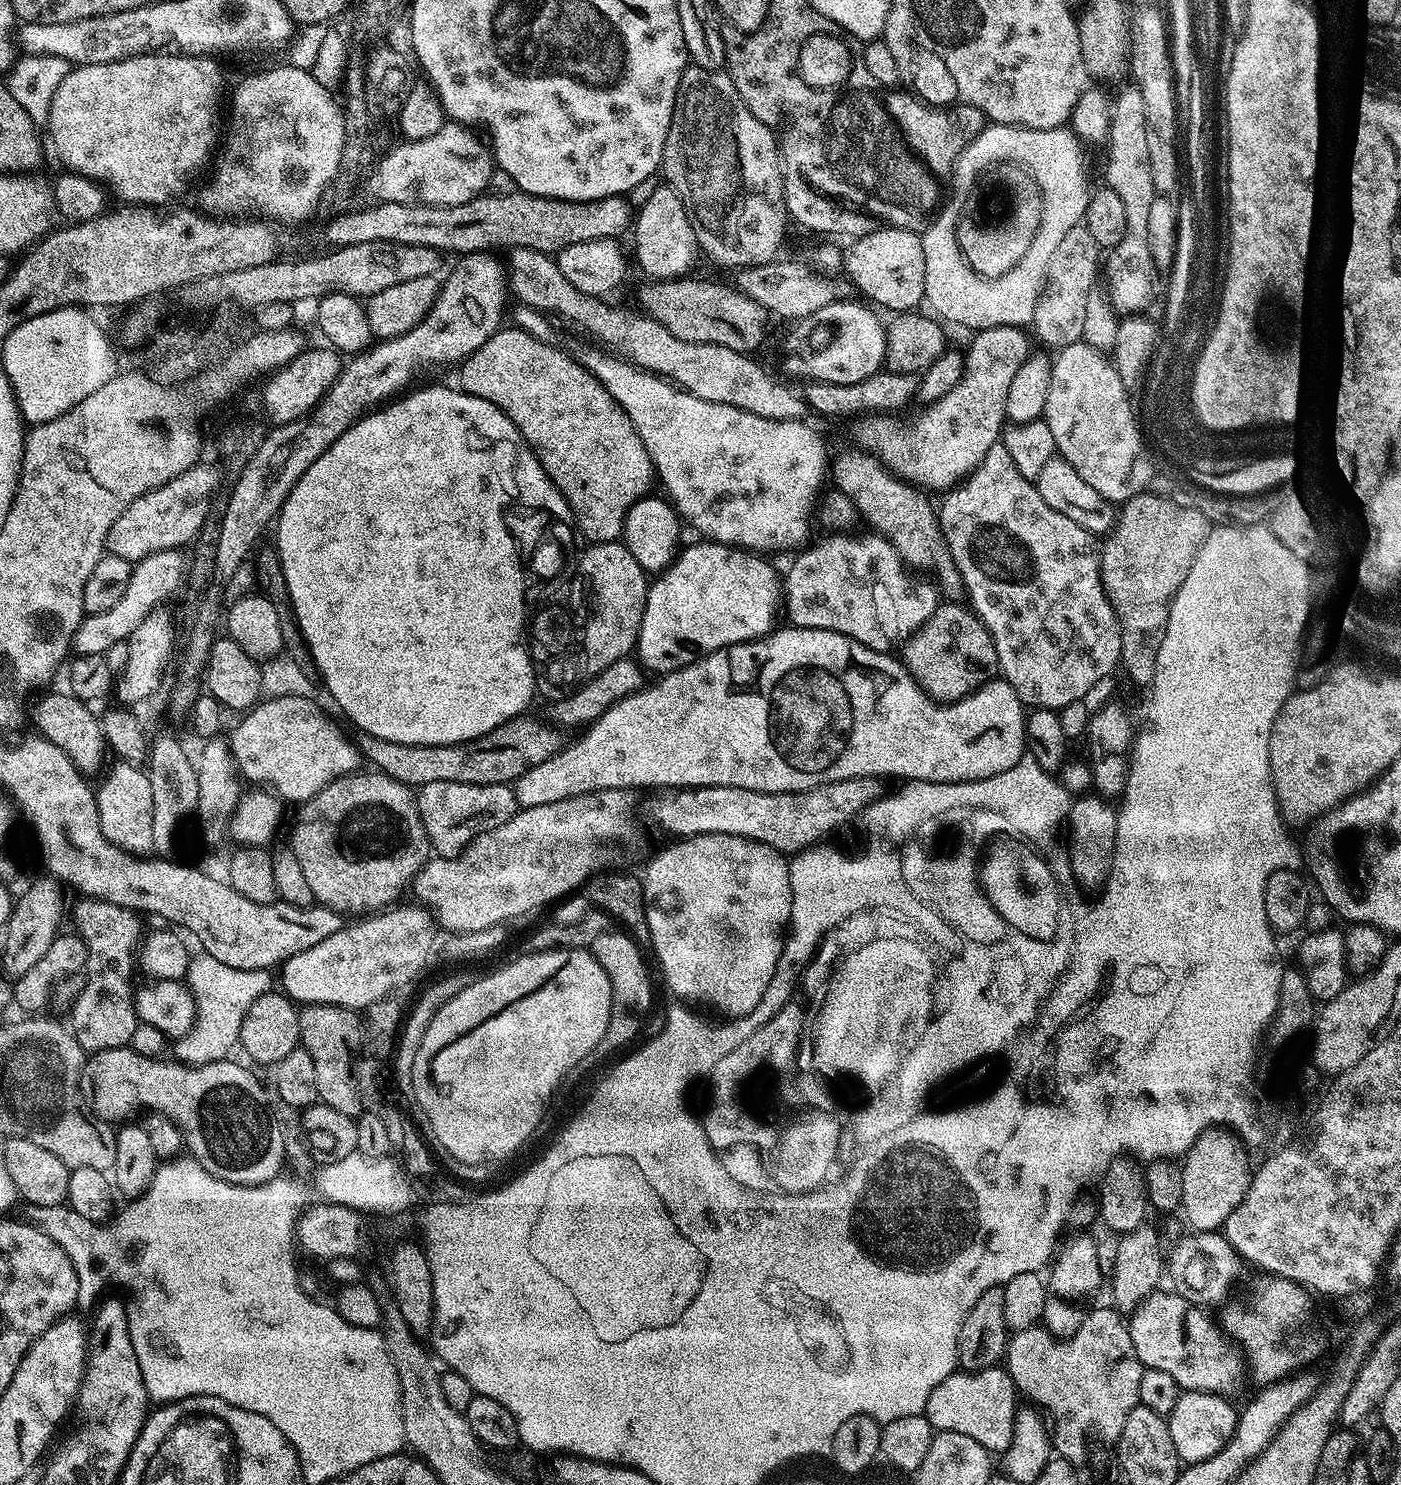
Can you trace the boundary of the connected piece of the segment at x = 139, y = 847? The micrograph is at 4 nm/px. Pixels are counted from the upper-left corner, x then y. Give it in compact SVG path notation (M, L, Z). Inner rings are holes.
M116 762L108 772L101 788L95 789L95 809L100 817L102 834L123 852L148 854L153 851L153 795L150 778L143 767L127 762Z

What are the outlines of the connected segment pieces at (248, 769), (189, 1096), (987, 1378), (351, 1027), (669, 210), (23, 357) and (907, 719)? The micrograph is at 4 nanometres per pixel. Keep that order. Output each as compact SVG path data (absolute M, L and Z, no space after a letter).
M311 695L261 699L230 735L232 757L236 760L239 775L245 781L261 780L264 783L261 785L267 786L286 802L303 802L314 798L314 794L318 794L330 782L334 782L339 776L351 776L362 764L359 748L351 739L344 737L343 730L312 699Z
M129 1046L91 1053L82 1069L83 1083L85 1080L92 1091L91 1111L105 1122L128 1122L133 1119L132 1108L144 1107L149 1108L149 1113L172 1121L175 1116L180 1116L180 1112L192 1112L192 1108L196 1108L196 1096L200 1096L204 1088L220 1084L224 1076L236 1076L236 1084L248 1088L248 1092L256 1092L256 1096L266 1095L261 1082L256 1081L251 1072L253 1069L235 1064L235 1059L215 1060L209 1064L185 1064L176 1058L164 1059L144 1057Z
M1003 1367L982 1368L977 1372L957 1370L930 1390L930 1398L922 1414L936 1432L966 1434L966 1438L974 1438L974 1442L988 1453L1002 1454L1014 1434L1018 1411L1016 1399L1016 1384Z
M309 1004L298 1012L300 1019L299 1043L314 1061L318 1082L318 1101L338 1110L338 1114L356 1118L362 1112L359 1090L355 1088L352 1069L358 1059L362 1020L353 1009L335 1008L333 1004Z
M667 186L656 188L644 200L634 216L634 233L636 232L636 260L642 271L653 281L680 280L687 277L688 272L696 264L698 249L694 230L690 230L690 218L686 218L686 210Z
M83 307L55 308L53 312L42 314L22 322L2 341L6 370L13 392L19 403L23 419L29 425L45 424L78 406L83 398L90 398L88 392L80 392L80 384L72 380L100 380L100 385L110 382L108 372L116 372L112 362L118 358L112 350L108 336L96 325L92 316L87 316Z
M791 626L777 627L768 633L767 636L761 636L758 640L748 640L745 644L731 644L725 648L720 648L716 652L709 652L701 655L699 658L693 659L685 668L680 668L676 672L669 672L661 675L657 684L649 683L640 689L639 692L630 694L626 698L622 698L614 706L610 706L600 715L599 718L587 725L585 736L577 738L573 744L565 743L560 751L554 753L550 758L546 758L546 762L538 762L538 766L534 766L530 770L526 770L526 774L522 774L514 781L514 791L516 794L516 802L520 808L533 808L534 806L550 806L550 802L562 802L562 798L574 798L578 794L586 794L587 792L597 792L598 790L606 790L607 788L623 788L625 790L633 790L632 788L670 788L668 790L691 790L693 788L741 788L742 790L754 790L755 792L805 792L811 788L817 788L823 784L830 782L838 782L839 780L849 780L850 778L858 778L859 776L871 776L873 778L885 778L884 776L901 776L901 781L915 782L925 780L931 784L960 784L964 780L981 780L982 778L990 778L994 774L1002 774L1002 770L1010 770L1010 766L1022 759L1026 754L1026 737L1024 734L1024 726L1026 723L1026 708L1021 704L1020 699L1014 694L1014 690L1003 678L989 679L987 684L983 684L981 688L977 688L971 696L966 696L962 700L957 700L954 704L945 704L939 706L933 704L924 692L921 691L912 681L908 669L903 663L891 660L893 657L886 652L878 650L870 650L866 646L862 646L862 642L854 642L854 638L846 638L842 634L838 634L834 630L818 630L817 628L794 628Z

